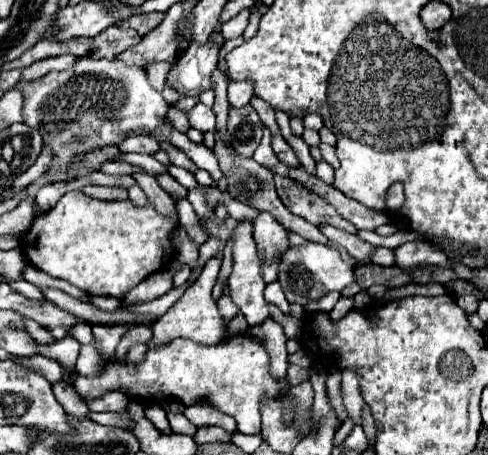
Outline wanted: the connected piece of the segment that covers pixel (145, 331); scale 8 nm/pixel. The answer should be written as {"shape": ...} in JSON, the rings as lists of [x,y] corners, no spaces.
{"shape":[[[131,326],[130,330],[122,336],[122,340],[116,348],[116,358],[124,360],[124,356],[128,354],[128,350],[134,344],[148,344],[148,340],[151,340],[152,336],[153,332],[149,326]]]}

